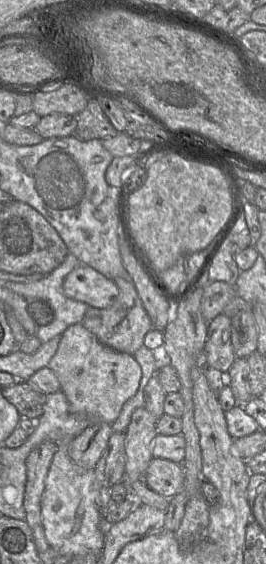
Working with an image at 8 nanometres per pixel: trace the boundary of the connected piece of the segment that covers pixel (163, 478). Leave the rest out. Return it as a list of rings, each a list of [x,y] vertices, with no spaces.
[[[153,458],[144,476],[148,486],[166,498],[178,494],[185,480],[182,464],[162,458]]]

